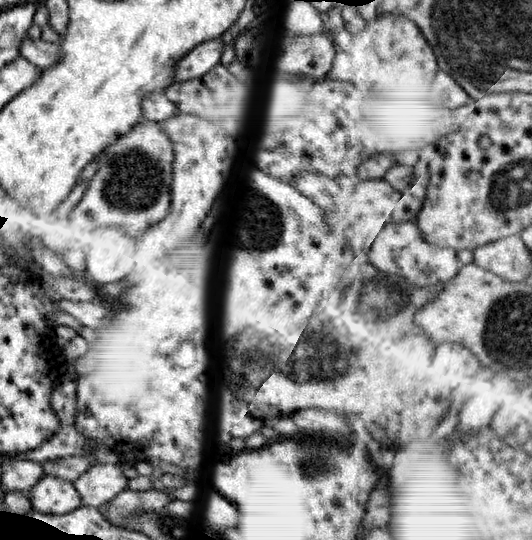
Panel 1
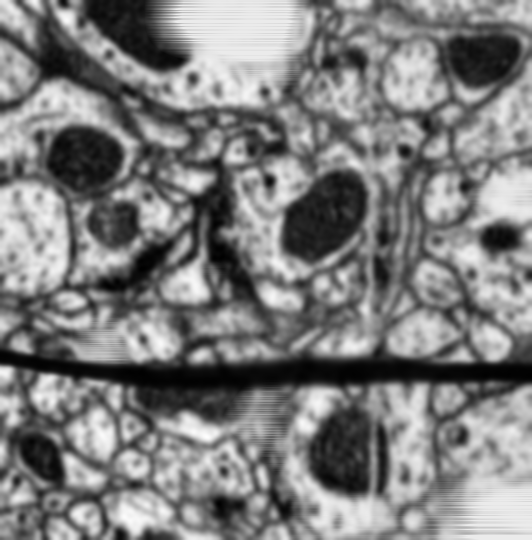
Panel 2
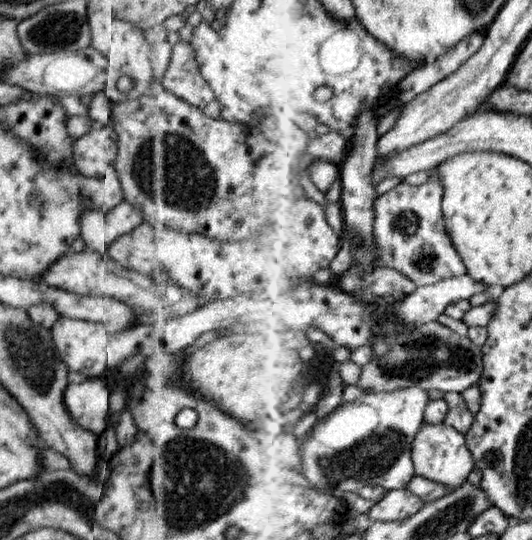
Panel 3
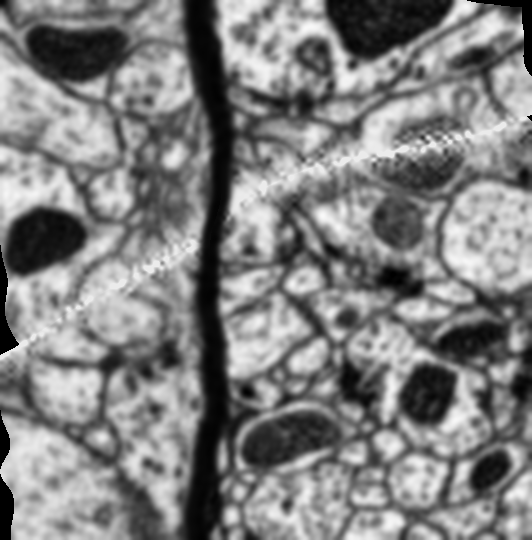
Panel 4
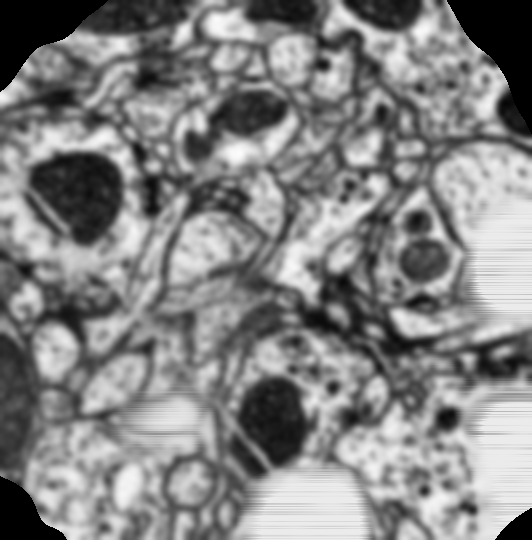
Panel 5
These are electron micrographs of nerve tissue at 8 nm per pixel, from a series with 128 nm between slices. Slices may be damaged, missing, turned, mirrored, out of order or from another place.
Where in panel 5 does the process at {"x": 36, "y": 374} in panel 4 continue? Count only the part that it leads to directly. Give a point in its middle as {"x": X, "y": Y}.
{"x": 54, "y": 348}

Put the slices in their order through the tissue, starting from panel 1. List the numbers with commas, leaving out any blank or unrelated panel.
1, 3, 5, 2, 4

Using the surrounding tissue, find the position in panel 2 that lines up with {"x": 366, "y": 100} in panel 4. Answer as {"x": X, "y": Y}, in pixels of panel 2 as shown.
{"x": 152, "y": 106}

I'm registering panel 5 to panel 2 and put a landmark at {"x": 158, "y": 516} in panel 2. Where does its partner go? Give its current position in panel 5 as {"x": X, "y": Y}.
{"x": 178, "y": 34}

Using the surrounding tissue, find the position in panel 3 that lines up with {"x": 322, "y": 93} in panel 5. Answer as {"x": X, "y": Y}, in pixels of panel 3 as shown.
{"x": 442, "y": 420}

